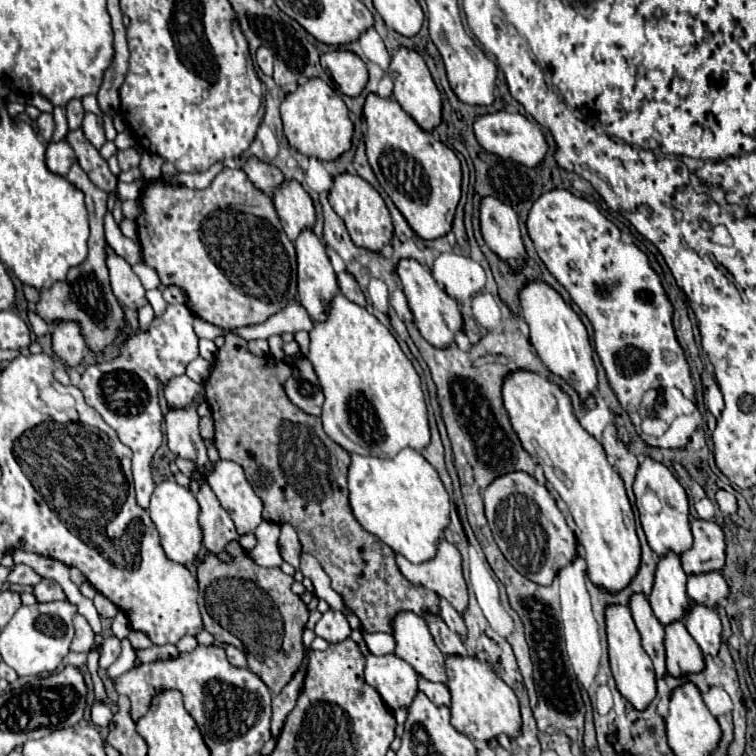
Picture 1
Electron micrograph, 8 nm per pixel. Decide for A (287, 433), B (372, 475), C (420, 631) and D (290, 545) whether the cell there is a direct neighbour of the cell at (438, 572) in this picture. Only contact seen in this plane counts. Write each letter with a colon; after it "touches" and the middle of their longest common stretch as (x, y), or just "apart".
A: touches (411, 581)
B: touches (421, 561)
C: apart
D: apart

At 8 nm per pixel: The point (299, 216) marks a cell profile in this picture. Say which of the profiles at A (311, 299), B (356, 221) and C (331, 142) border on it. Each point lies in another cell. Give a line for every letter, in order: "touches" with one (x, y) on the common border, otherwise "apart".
A: touches (301, 231)
B: apart
C: apart

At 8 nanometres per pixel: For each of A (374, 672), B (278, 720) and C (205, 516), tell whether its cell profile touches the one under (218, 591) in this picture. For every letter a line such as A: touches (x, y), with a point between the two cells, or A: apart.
A: apart
B: touches (285, 685)
C: touches (224, 551)

